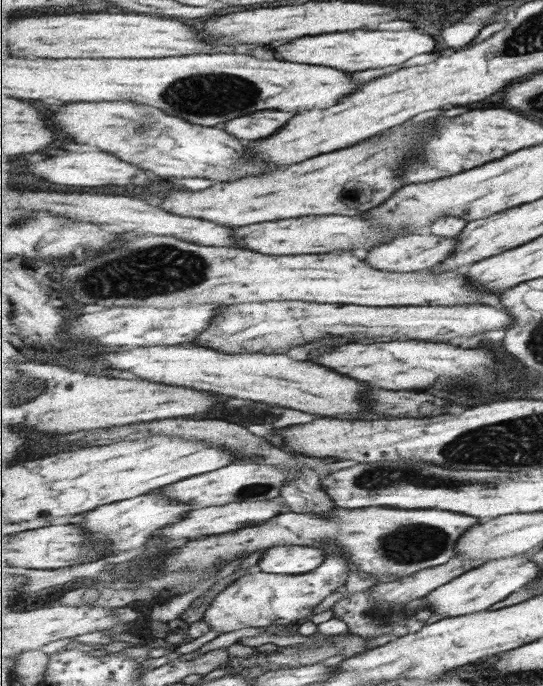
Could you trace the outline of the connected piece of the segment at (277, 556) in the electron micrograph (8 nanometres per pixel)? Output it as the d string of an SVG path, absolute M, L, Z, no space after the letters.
M287 545L271 548L258 560L261 572L281 575L313 573L325 562L325 551L316 546Z

